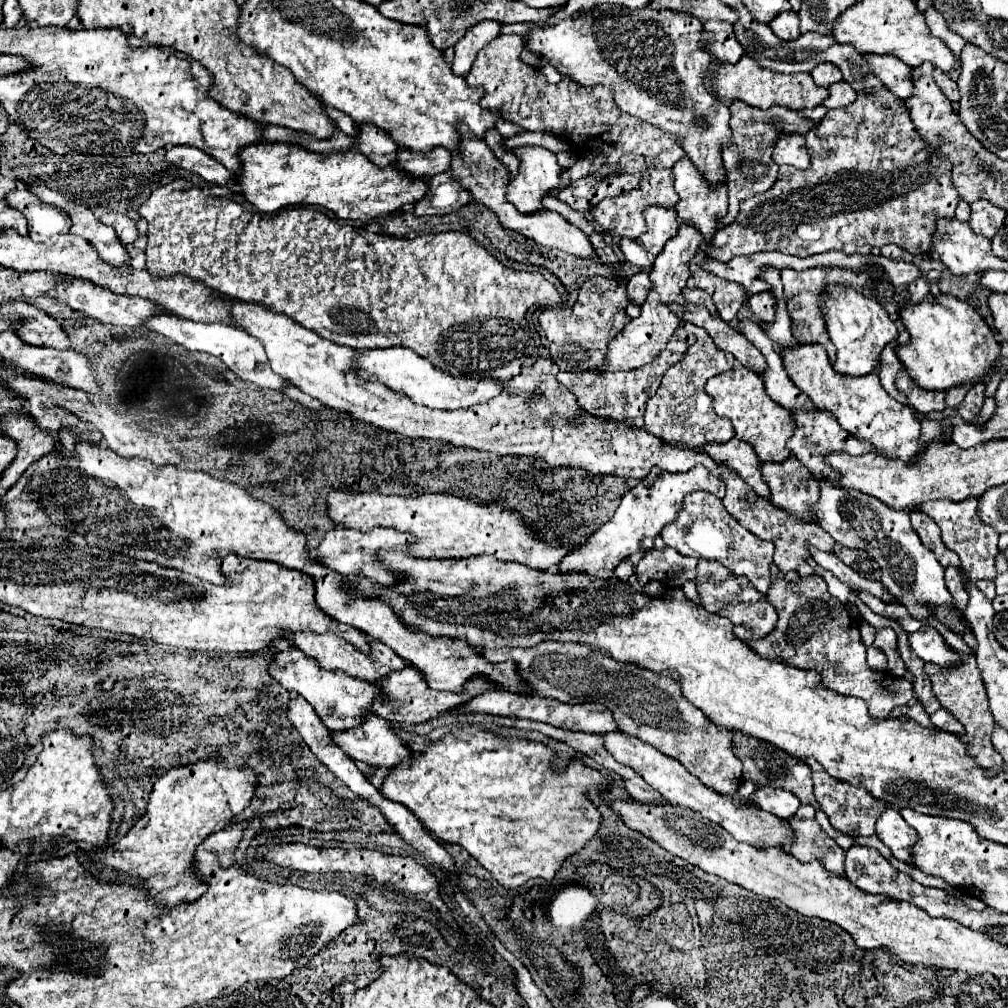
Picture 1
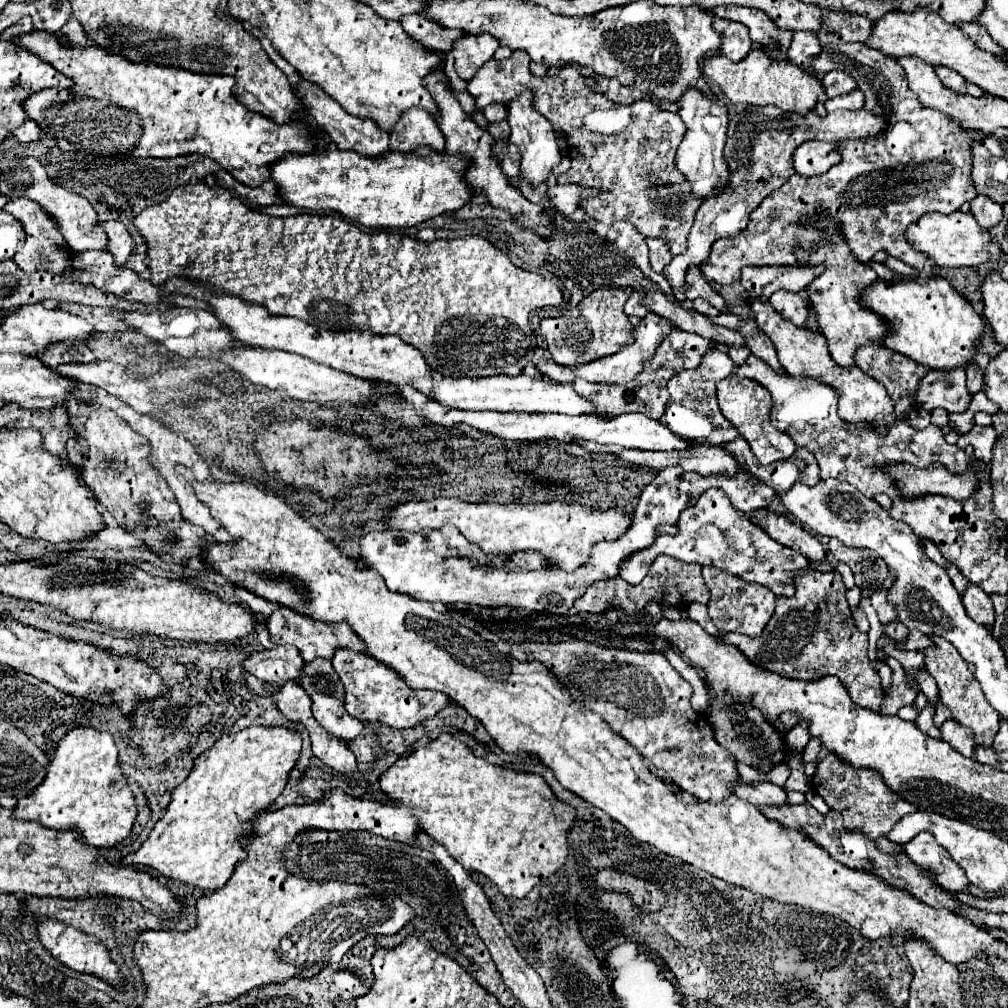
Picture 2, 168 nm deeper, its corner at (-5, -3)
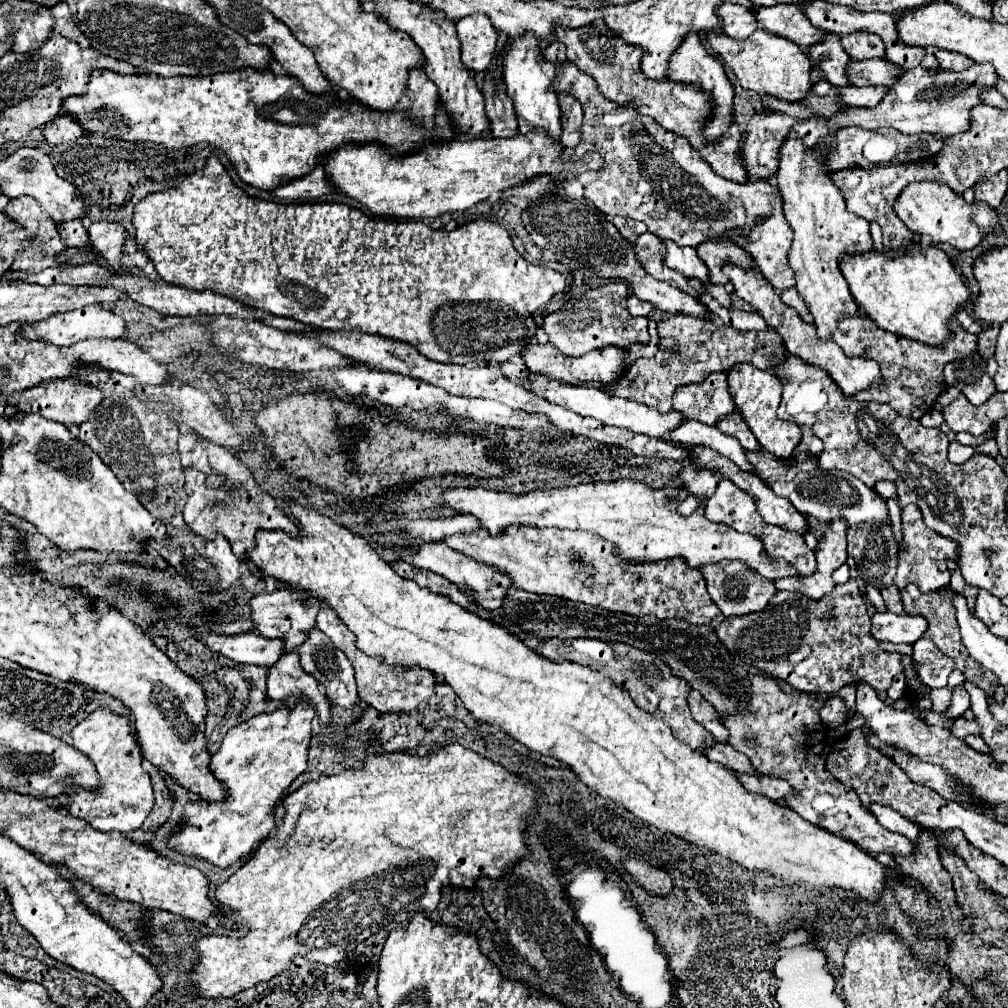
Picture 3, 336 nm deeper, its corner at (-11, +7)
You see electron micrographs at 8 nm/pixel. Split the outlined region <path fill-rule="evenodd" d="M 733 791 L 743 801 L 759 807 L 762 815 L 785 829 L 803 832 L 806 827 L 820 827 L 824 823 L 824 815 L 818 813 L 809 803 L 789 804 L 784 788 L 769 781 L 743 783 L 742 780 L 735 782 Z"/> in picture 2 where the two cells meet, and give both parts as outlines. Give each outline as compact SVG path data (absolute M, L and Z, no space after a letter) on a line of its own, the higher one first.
M742 780L735 782L733 791L743 801L761 808L761 806L785 806L789 805L784 788L769 781L743 783Z
M807 802L800 805L789 804L781 807L761 806L760 812L766 818L778 822L785 831L803 832L808 826L820 827L824 823L824 815L818 813Z

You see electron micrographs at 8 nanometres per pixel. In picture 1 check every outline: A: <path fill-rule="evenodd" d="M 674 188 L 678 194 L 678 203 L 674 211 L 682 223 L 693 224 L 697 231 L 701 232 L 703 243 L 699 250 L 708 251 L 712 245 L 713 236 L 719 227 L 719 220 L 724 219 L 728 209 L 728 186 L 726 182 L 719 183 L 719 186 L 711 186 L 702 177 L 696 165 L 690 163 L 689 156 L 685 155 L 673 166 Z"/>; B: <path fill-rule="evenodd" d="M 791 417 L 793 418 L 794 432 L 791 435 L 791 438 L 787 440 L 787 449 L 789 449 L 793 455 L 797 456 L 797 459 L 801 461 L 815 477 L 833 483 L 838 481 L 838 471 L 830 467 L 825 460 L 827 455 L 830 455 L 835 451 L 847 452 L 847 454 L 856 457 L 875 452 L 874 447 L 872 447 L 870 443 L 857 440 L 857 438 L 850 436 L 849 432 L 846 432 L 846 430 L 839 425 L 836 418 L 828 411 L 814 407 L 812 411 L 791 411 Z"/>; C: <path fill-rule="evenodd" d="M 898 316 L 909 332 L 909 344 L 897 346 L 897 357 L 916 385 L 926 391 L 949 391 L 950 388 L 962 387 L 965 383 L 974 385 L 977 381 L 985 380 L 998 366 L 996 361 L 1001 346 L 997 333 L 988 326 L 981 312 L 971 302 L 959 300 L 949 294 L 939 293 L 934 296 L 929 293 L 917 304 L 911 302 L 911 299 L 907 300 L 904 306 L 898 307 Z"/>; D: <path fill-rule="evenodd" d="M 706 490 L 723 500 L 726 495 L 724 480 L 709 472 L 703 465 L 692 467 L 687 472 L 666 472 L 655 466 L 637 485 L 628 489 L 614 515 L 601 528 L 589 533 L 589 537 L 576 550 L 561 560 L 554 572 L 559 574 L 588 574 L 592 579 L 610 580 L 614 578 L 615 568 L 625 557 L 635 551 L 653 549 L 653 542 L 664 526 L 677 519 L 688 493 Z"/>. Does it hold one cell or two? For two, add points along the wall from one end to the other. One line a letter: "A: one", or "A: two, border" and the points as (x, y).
A: one
B: one
C: one
D: one

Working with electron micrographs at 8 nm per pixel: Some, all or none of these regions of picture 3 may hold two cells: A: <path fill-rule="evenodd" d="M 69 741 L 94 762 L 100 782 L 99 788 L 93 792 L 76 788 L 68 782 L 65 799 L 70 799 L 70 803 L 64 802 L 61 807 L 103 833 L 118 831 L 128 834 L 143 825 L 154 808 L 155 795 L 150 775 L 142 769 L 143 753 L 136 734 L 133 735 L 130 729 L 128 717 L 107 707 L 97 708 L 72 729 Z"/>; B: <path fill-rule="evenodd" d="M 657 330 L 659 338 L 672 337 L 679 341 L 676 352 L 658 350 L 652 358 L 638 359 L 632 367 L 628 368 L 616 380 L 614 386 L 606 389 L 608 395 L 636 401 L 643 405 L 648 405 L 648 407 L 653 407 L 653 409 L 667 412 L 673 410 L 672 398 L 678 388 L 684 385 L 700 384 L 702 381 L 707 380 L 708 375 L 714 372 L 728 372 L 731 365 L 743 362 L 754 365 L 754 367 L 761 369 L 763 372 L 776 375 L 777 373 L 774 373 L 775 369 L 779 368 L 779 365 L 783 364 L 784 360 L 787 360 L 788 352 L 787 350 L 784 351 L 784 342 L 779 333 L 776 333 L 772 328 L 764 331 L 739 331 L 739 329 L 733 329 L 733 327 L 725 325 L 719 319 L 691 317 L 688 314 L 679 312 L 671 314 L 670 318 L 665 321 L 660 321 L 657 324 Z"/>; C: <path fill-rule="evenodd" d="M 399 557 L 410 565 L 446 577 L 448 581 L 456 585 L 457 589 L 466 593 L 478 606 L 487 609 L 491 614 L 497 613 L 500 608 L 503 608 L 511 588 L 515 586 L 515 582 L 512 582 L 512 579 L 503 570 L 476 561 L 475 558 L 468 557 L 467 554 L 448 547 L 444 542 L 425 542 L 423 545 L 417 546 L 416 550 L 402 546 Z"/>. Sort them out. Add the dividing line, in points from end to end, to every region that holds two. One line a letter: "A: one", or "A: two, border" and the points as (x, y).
A: one
B: one
C: one

